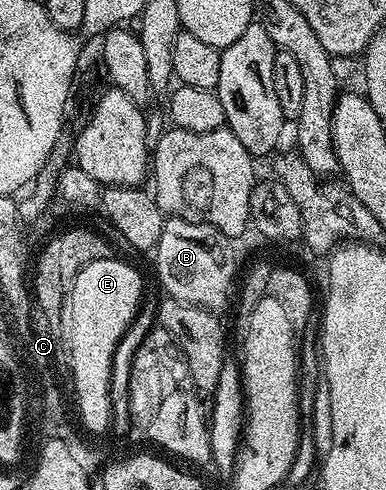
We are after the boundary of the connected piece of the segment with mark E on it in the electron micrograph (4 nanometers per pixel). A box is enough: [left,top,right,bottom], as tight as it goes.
[66,257,143,431]

